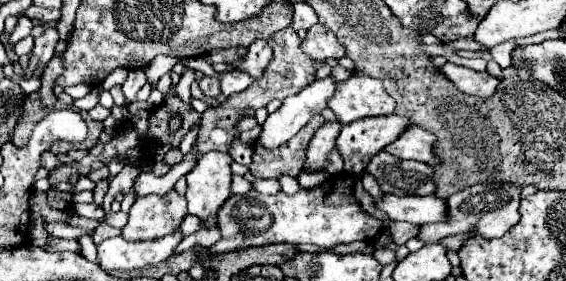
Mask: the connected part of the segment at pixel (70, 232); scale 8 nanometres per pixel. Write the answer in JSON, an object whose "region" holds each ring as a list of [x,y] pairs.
{"region":[[[49,223],[45,225],[45,228],[50,235],[66,239],[77,239],[83,235],[94,234],[94,230],[72,227],[64,223]]]}

